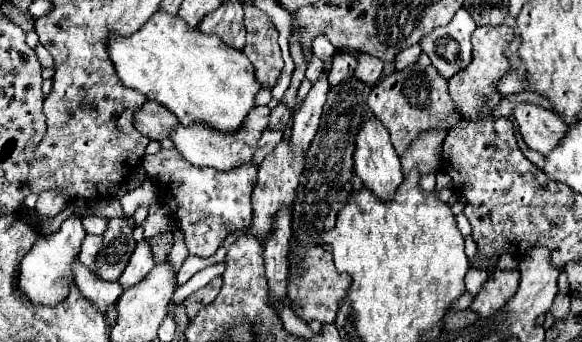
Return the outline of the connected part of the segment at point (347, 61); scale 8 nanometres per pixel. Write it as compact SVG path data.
M346 51L334 53L332 69L328 73L330 87L334 87L334 83L340 83L340 81L348 79L348 75L354 75L354 69L356 69L356 57L352 53L346 53Z

